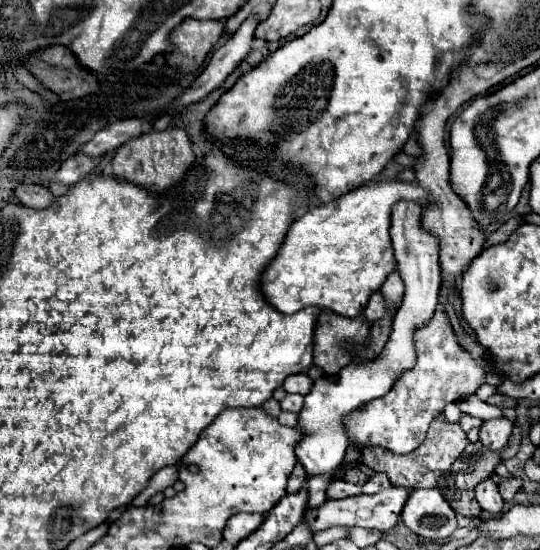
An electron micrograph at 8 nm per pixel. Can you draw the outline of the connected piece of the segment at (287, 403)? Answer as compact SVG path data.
M292 393L292 395L286 395L282 401L280 401L280 405L282 405L282 409L284 411L300 411L302 409L302 405L304 405L304 397L302 395L298 395L298 393Z

